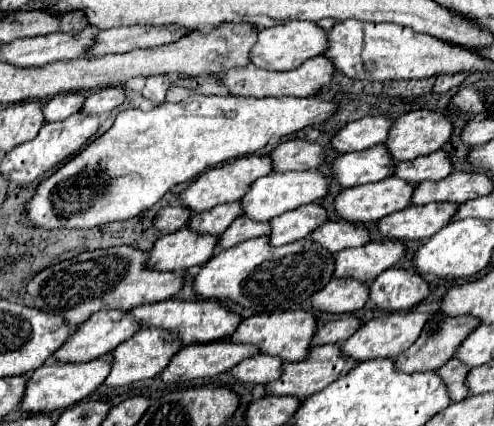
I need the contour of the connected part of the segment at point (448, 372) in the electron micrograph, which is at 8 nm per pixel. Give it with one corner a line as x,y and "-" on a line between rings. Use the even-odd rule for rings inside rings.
451,358
447,364
443,364
435,372
443,378
443,384
447,386
451,402
459,402
469,396
469,390
465,388
465,376
467,376
469,368
465,364
461,364
457,358

